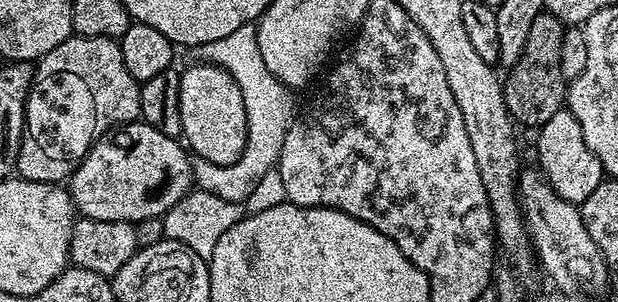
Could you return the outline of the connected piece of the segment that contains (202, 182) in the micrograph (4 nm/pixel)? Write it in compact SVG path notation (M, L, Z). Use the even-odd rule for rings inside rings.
M255 24L243 25L238 27L238 31L230 31L226 39L214 39L214 43L199 46L198 53L201 62L222 67L232 76L234 83L238 83L238 91L242 91L242 99L246 103L246 123L250 140L240 158L229 165L210 163L206 159L193 156L192 179L196 189L218 195L221 199L244 203L262 179L262 175L280 164L288 127L294 120L293 94L288 86L282 84L274 75L270 75L266 68L266 62L262 60L262 51L258 51Z

